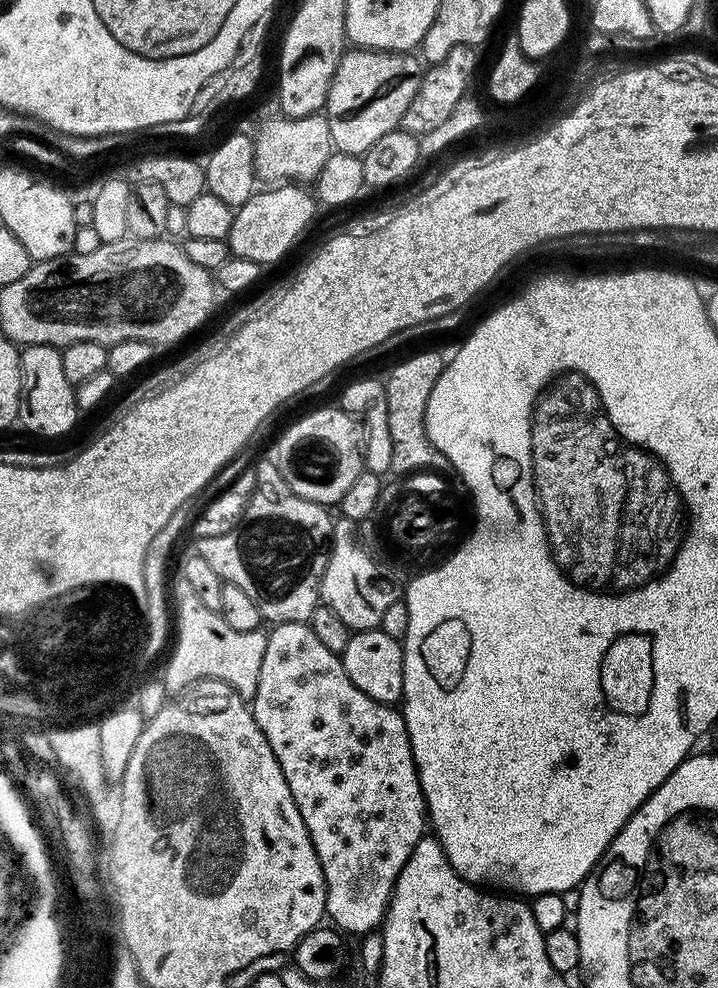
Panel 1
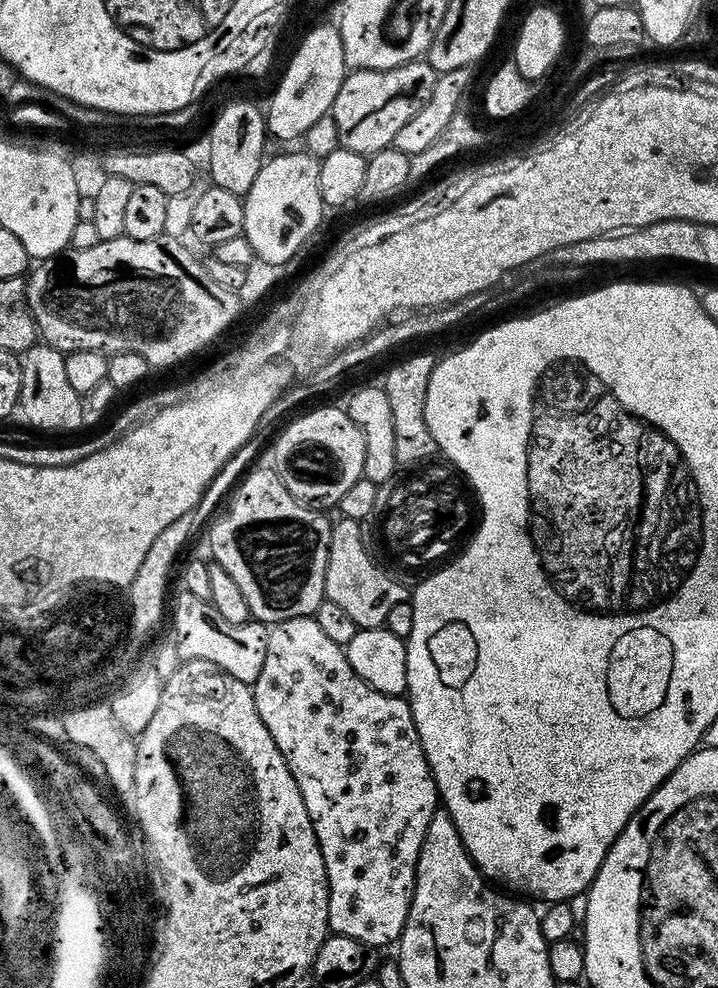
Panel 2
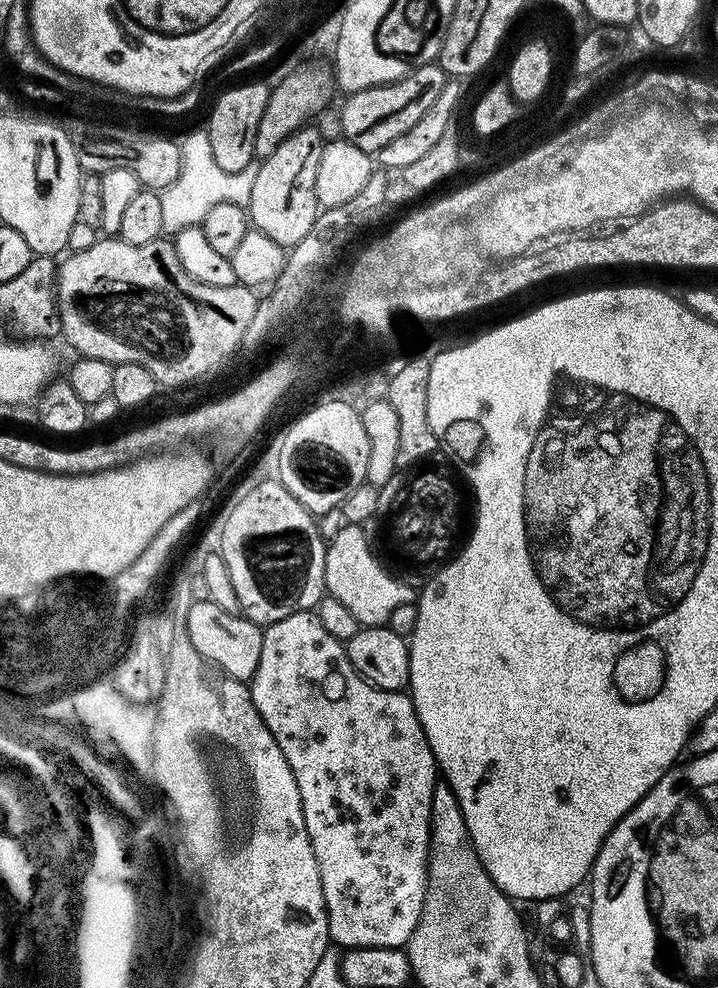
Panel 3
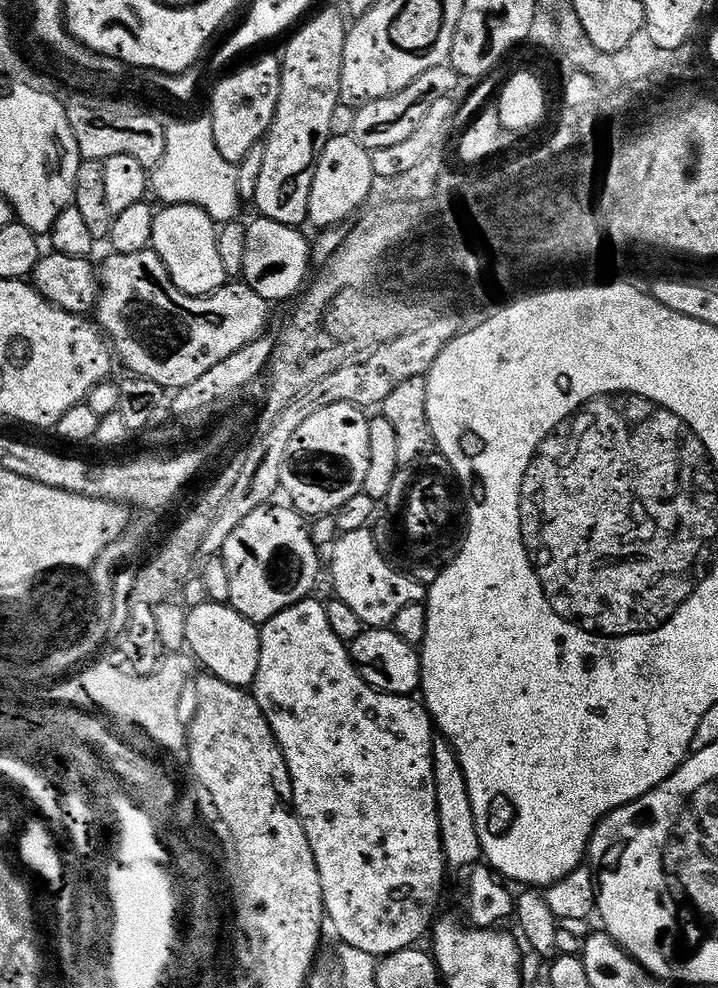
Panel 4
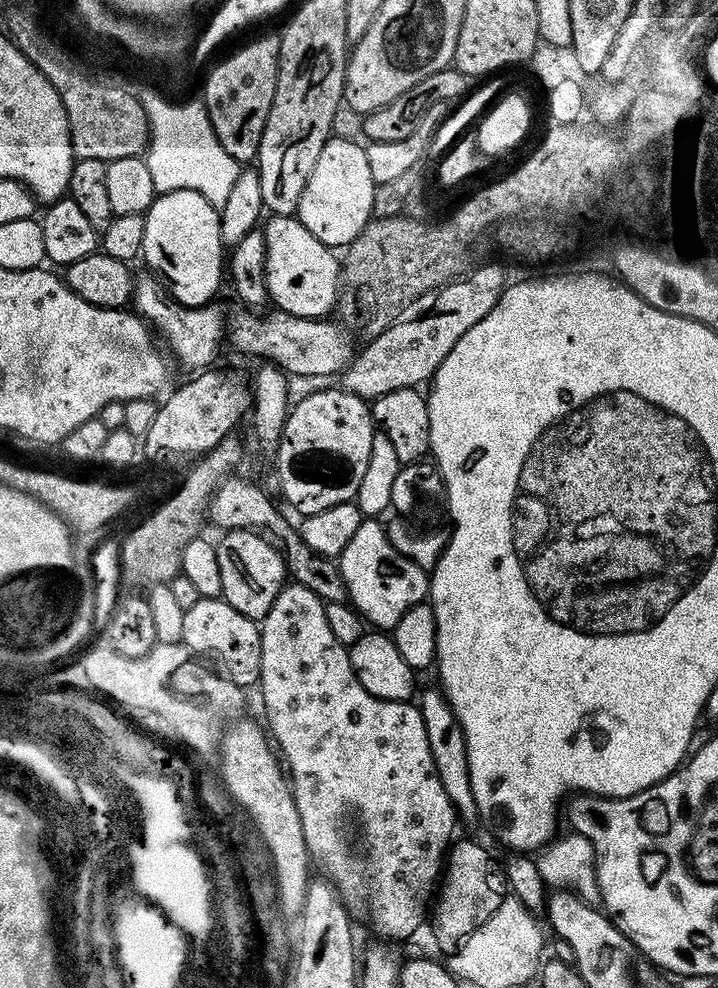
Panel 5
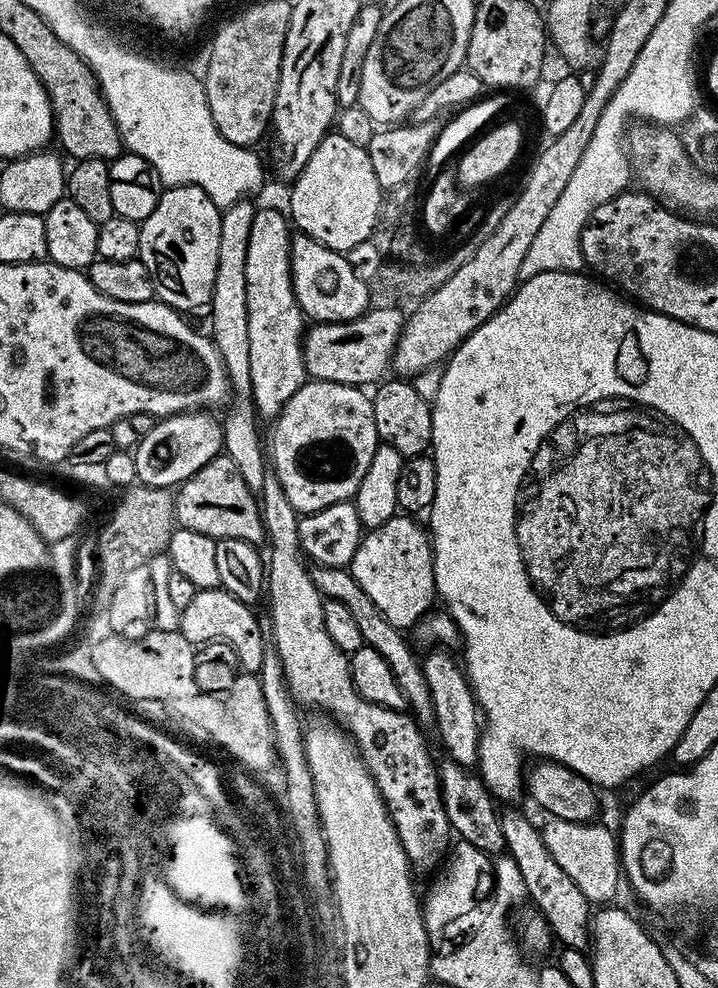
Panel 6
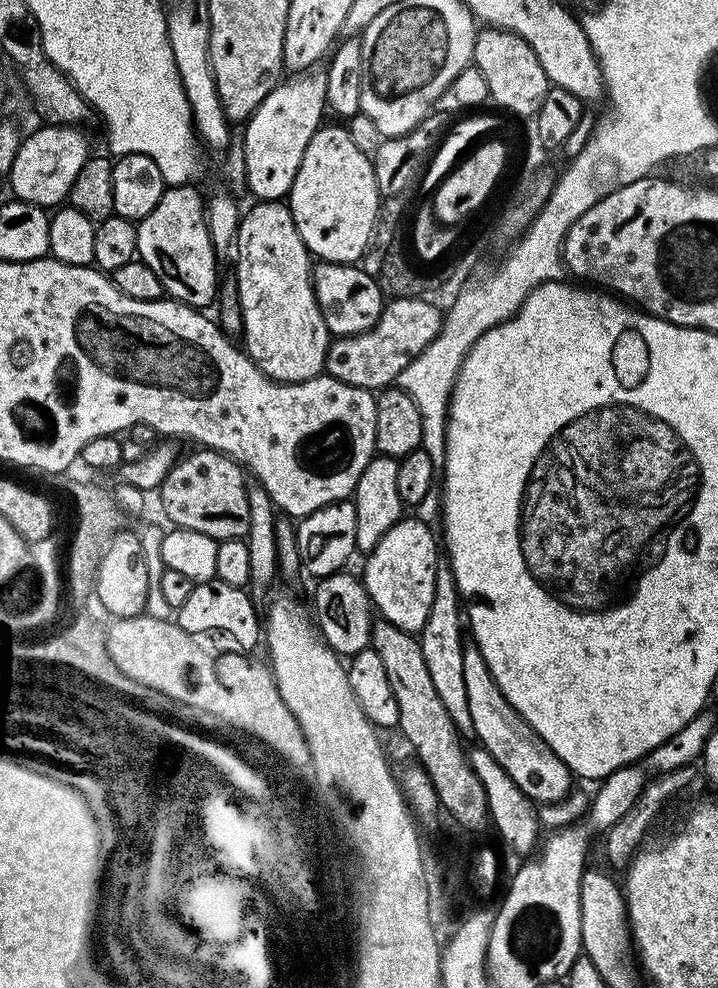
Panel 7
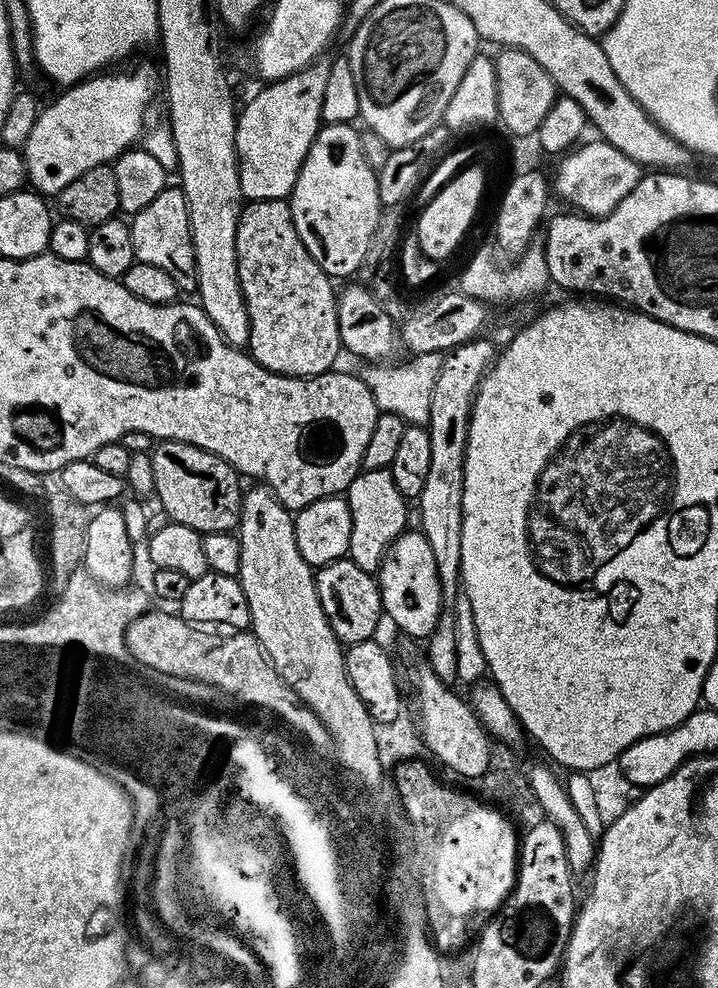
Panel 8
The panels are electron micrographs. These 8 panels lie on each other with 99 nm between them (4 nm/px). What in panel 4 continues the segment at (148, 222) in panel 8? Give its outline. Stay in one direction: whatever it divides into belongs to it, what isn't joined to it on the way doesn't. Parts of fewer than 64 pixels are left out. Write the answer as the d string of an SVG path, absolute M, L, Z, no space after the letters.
M165 204L156 212L154 226L152 227L151 249L162 258L174 286L186 294L195 296L205 296L207 292L212 292L216 288L221 288L226 283L226 273L222 266L222 258L218 258L218 235L217 221L211 220L202 210L193 204Z

